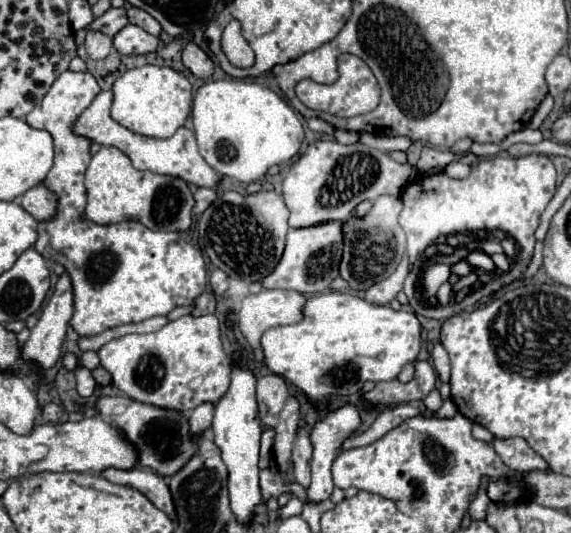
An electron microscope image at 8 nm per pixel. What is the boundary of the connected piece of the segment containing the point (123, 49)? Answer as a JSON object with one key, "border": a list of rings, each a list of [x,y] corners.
{"border":[[[127,25],[113,37],[113,47],[121,55],[145,55],[155,51],[157,45],[159,45],[159,39],[149,35],[137,25]]]}

